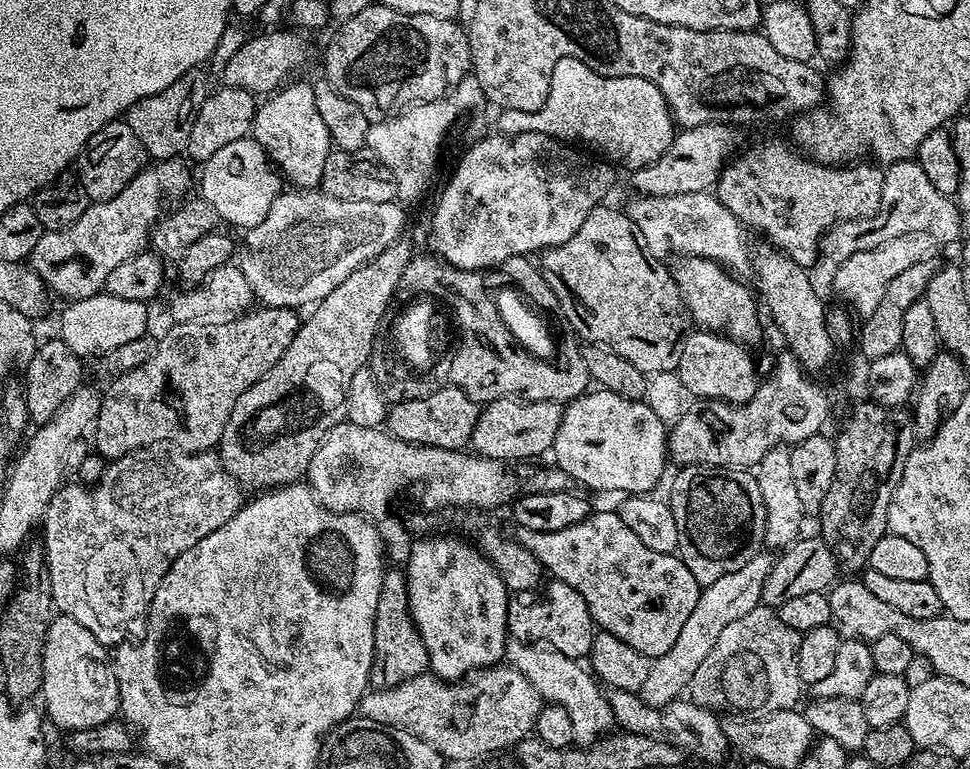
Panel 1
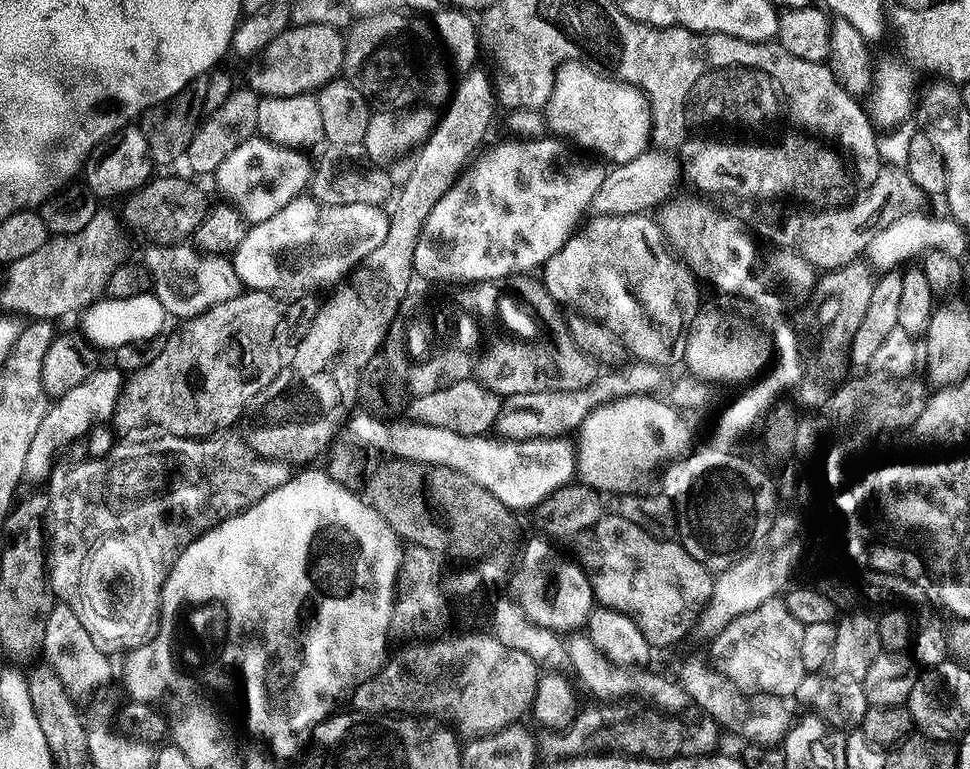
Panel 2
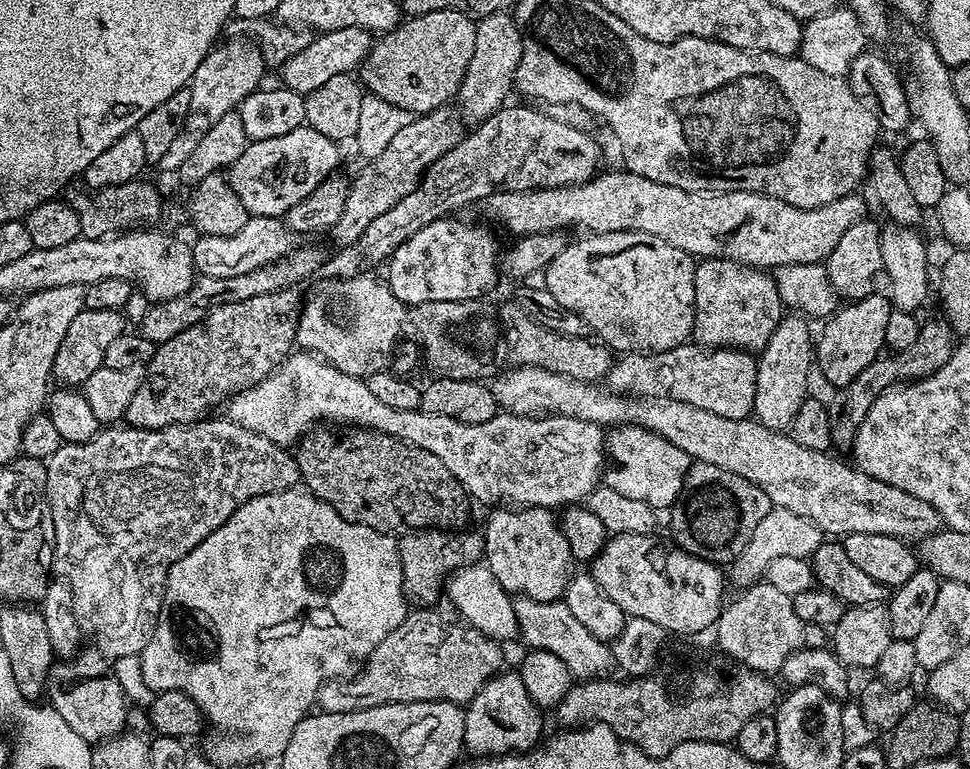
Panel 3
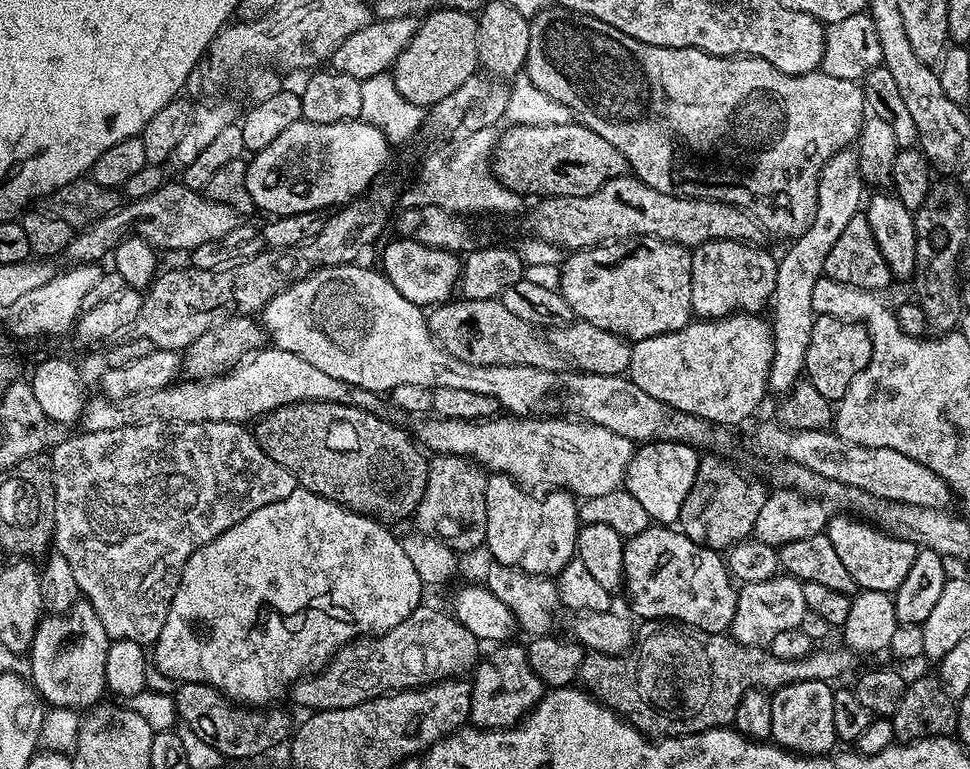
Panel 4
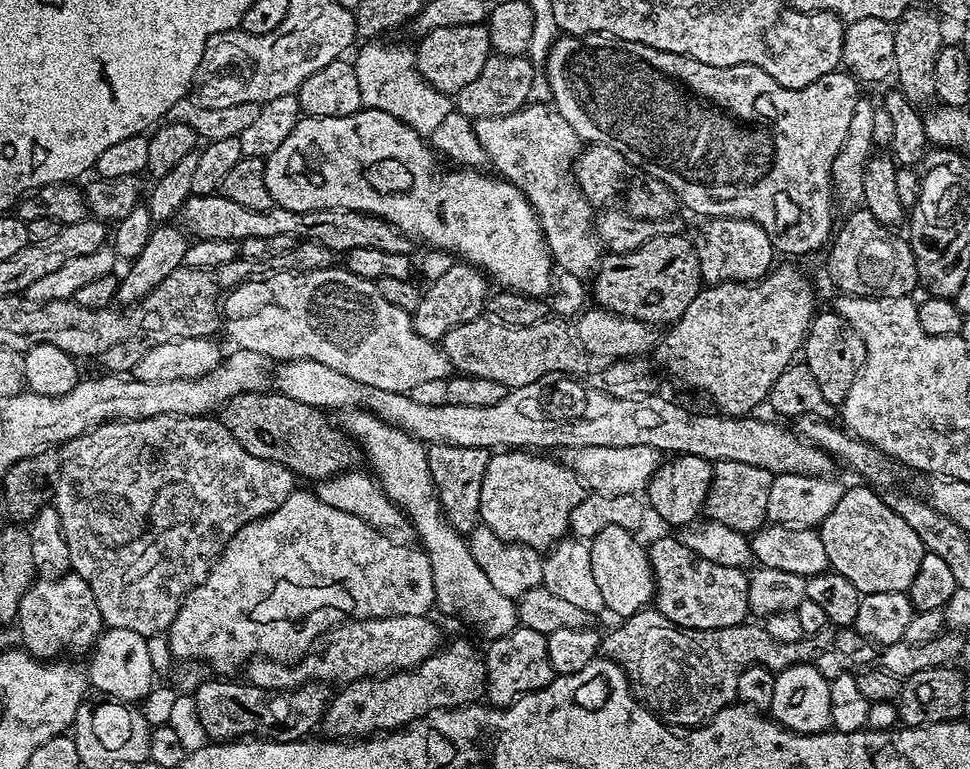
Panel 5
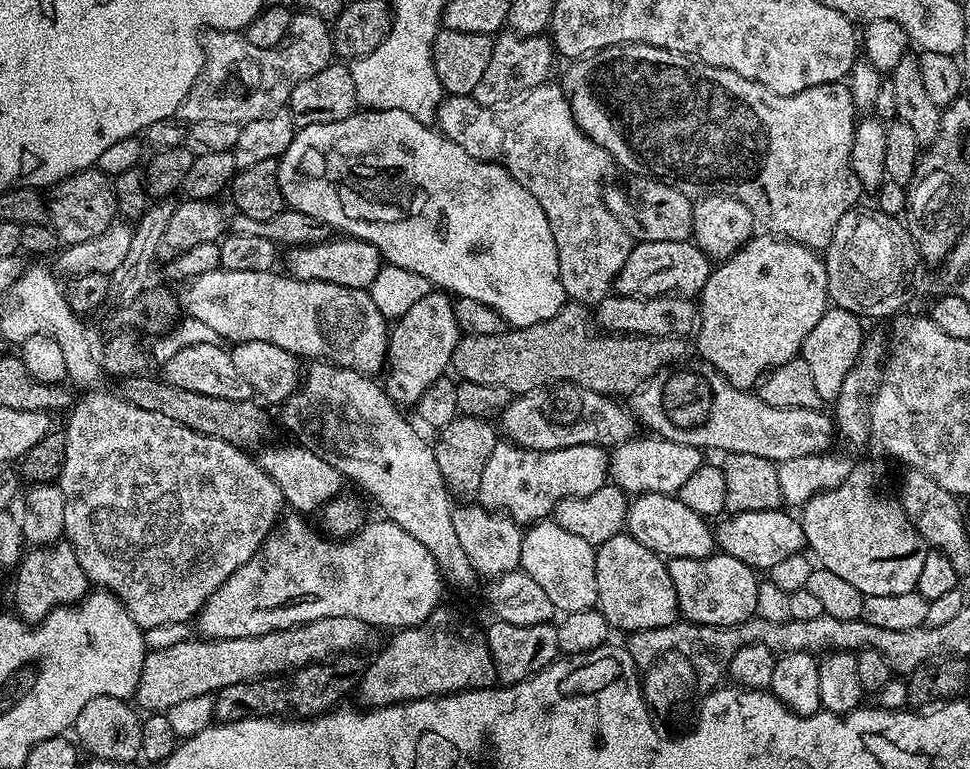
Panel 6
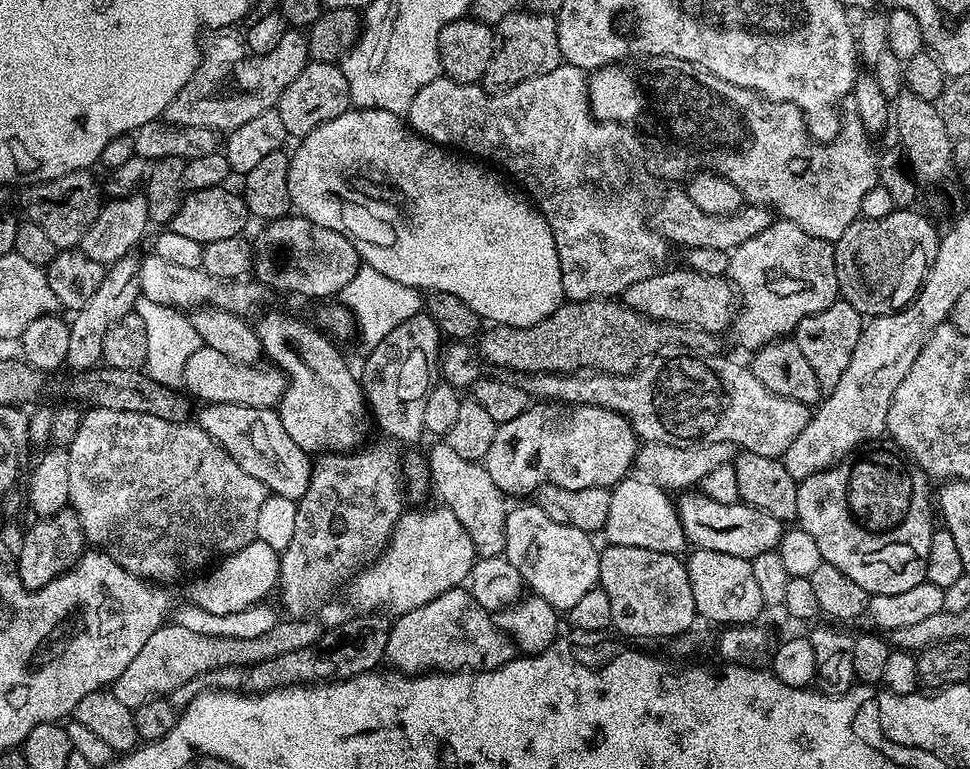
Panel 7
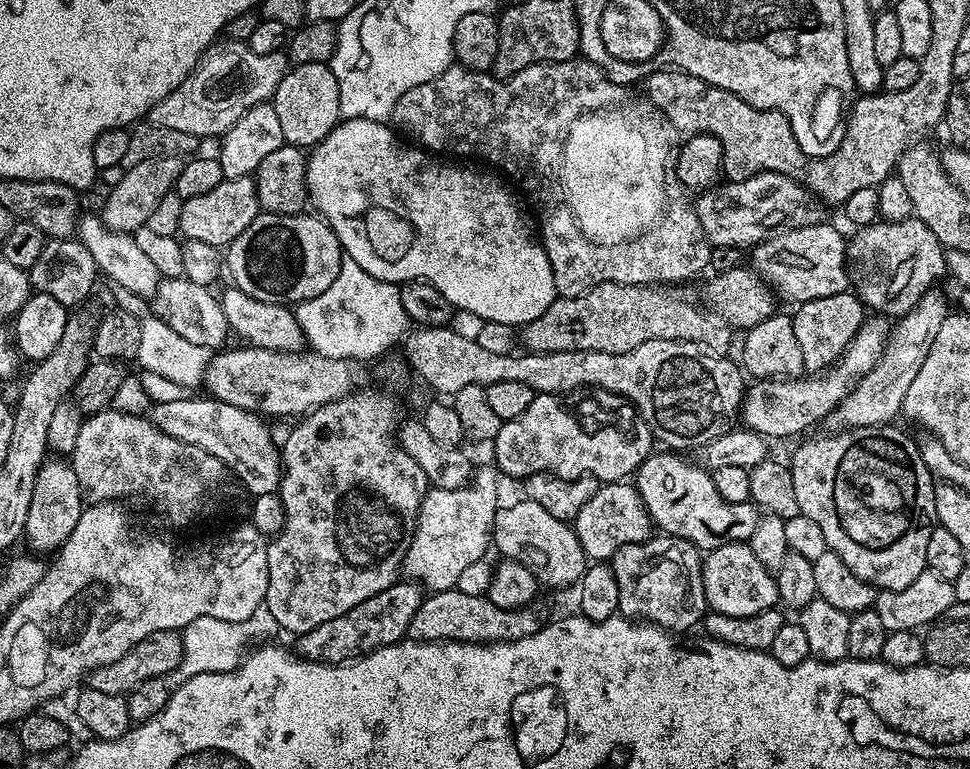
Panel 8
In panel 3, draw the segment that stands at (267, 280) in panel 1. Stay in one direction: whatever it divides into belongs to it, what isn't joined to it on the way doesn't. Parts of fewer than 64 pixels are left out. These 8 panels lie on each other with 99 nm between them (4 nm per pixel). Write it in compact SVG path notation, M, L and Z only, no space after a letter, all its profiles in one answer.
M253 216L248 219L246 226L242 226L242 230L238 230L238 234L233 236L200 236L197 244L191 245L192 261L196 264L197 273L202 276L230 278L238 274L250 274L250 270L258 270L267 264L274 264L293 251L294 243L292 244L291 238L293 239L290 229L283 219L275 216Z

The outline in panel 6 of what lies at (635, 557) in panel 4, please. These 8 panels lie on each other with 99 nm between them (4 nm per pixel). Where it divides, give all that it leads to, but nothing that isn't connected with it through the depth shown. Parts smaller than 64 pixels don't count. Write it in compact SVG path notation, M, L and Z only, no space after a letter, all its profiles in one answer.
M713 554L706 558L671 558L667 561L670 580L678 594L680 616L690 624L734 626L756 616L757 573L738 558Z

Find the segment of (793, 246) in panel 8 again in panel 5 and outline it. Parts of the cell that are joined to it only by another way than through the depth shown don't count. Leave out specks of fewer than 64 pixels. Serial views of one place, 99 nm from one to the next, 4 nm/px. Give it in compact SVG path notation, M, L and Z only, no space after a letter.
M784 264L773 267L761 280L701 287L700 292L686 306L686 314L659 337L654 349L655 359L676 380L705 392L719 411L726 416L747 416L756 406L767 401L768 394L778 382L778 374L786 370L801 355L808 327L818 311L812 284L796 268Z

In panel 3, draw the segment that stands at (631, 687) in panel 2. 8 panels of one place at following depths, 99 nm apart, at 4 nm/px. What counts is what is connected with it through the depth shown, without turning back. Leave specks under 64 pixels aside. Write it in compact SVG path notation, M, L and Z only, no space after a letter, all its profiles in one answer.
M517 595L512 605L520 626L519 633L528 642L527 647L550 650L552 654L558 654L558 658L566 662L577 681L607 677L611 673L608 671L617 667L611 647L605 641L594 638L594 634L590 634L590 630L586 630L586 626L582 626L582 622L578 622L578 618L574 618L574 614L560 600L544 602Z

